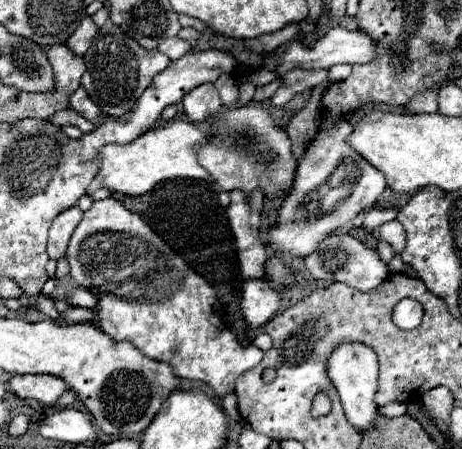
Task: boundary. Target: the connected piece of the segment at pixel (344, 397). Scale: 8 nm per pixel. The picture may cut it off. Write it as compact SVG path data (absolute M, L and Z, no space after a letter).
M341 343L331 351L331 355L327 359L327 375L329 375L331 383L335 385L335 389L339 391L345 415L347 415L349 423L355 429L359 429L361 433L371 431L373 421L379 415L377 405L373 401L373 397L377 393L377 371L379 371L377 355L375 355L375 351L371 351L371 347L367 347L363 343Z

